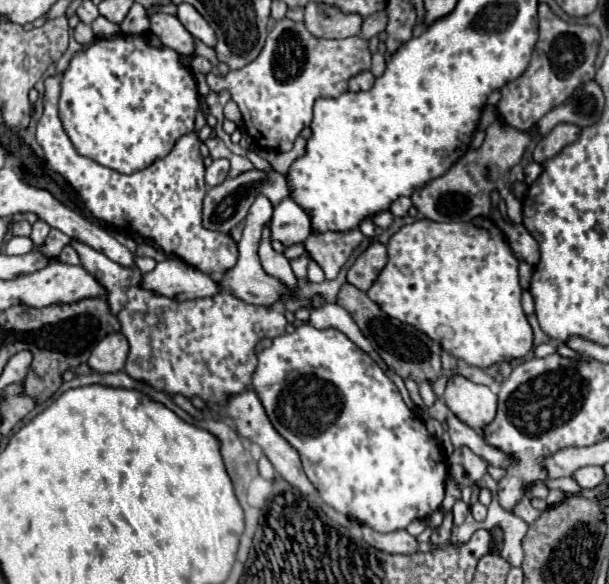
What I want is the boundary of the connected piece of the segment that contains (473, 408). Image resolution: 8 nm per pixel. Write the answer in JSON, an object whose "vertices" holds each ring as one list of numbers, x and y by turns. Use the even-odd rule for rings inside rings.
{"vertices":[[460,374,448,378,444,400,464,424,478,432,496,416,496,394,488,386,474,384]]}

